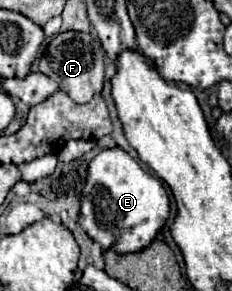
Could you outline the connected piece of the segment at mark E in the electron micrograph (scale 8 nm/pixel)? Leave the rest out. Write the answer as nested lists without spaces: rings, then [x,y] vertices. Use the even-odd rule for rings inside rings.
[[[118,146],[106,148],[90,162],[78,222],[102,250],[130,254],[148,248],[164,228],[168,216],[170,198],[166,188],[158,178],[144,172],[128,152]]]

